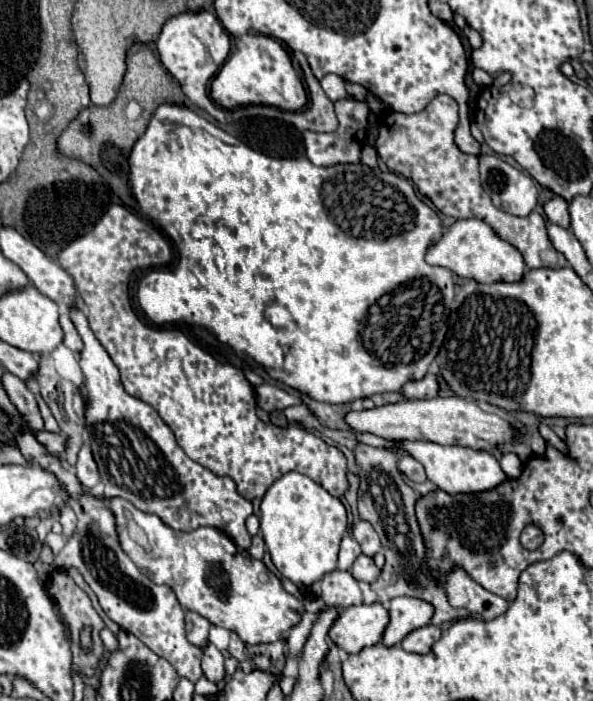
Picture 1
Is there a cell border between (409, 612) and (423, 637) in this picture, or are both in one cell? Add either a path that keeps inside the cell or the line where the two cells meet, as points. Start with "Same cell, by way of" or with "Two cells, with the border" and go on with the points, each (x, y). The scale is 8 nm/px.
Two cells, with the border (401, 644), (402, 640), (410, 632), (431, 623)

